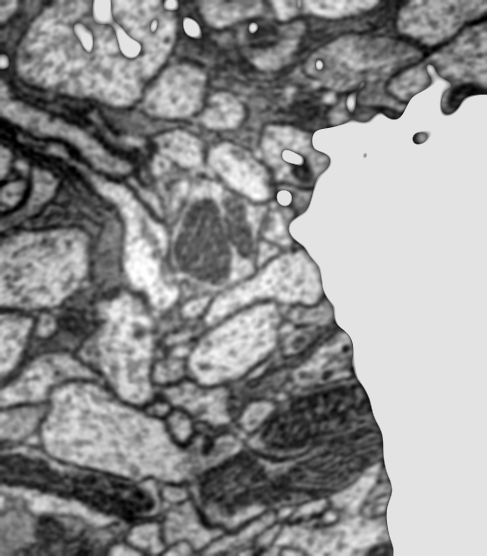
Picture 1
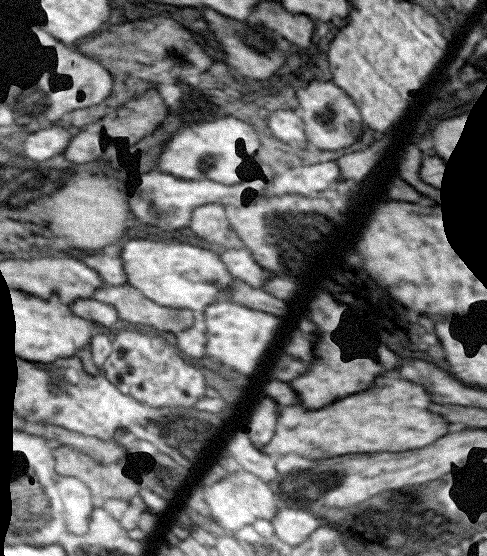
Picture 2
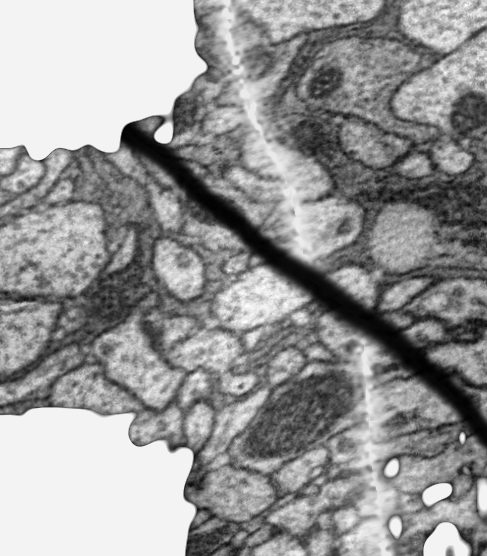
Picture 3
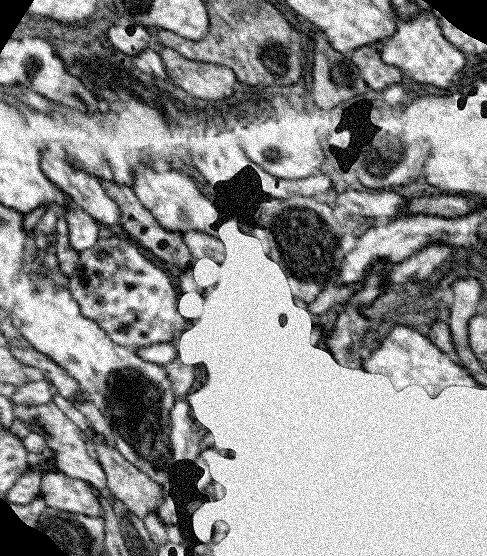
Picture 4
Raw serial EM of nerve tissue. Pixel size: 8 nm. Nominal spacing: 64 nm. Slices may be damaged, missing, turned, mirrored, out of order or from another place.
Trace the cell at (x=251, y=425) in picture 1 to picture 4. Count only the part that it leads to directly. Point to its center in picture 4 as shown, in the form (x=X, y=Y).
(x=181, y=373)

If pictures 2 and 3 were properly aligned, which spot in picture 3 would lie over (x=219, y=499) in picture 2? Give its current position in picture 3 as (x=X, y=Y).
(x=245, y=493)

